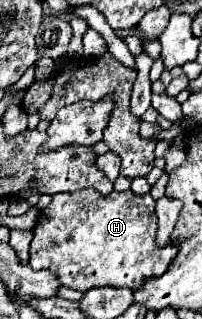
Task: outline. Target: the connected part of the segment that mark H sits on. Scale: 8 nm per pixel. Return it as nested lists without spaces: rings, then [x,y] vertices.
[[[82,189],[78,193],[56,193],[52,203],[40,213],[36,227],[32,229],[34,239],[30,243],[30,267],[48,269],[58,273],[64,287],[76,291],[88,291],[94,287],[128,287],[132,291],[140,289],[148,279],[166,273],[170,261],[178,253],[176,245],[158,249],[156,245],[156,211],[154,199],[146,195],[134,195],[132,191],[102,197],[94,189]]]

